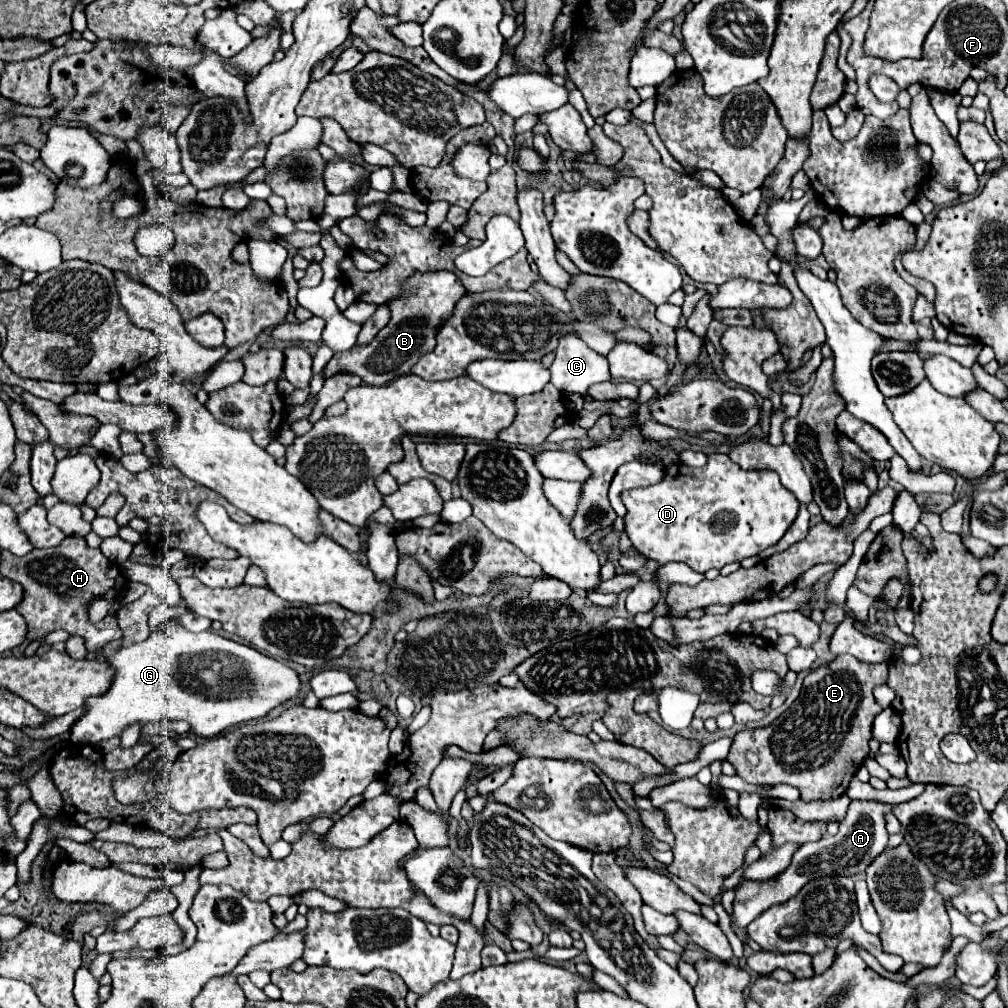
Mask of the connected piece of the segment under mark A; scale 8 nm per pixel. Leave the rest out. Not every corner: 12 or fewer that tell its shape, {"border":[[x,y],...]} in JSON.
{"border":[[851,800],[835,836],[799,846],[775,878],[741,880],[745,928],[819,876],[855,876],[887,848],[893,804]]}

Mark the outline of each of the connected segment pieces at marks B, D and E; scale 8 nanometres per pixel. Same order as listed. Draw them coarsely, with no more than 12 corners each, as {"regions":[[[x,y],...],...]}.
{"regions":[[[453,272],[403,280],[389,324],[335,354],[327,378],[371,386],[409,374],[465,296]],[[727,454],[621,492],[625,530],[701,574],[777,544],[799,500]],[[887,664],[809,672],[773,724],[737,732],[749,784],[831,800],[869,756]]]}

